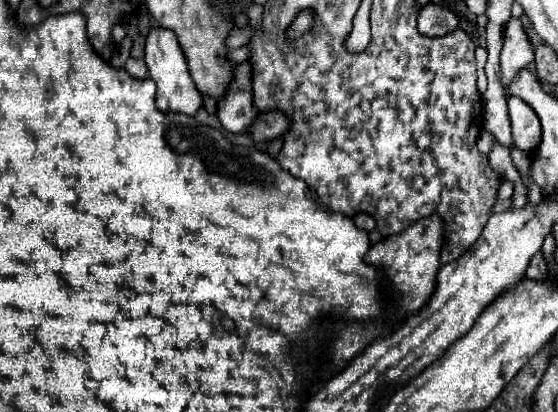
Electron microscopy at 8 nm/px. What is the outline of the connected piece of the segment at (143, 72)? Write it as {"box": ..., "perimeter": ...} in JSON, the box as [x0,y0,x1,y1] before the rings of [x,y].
{"box":[125,58,147,78],"perimeter":[[[129,58],[125,62],[125,70],[135,76],[135,78],[147,78],[147,66],[143,60],[137,60],[137,58]]]}

